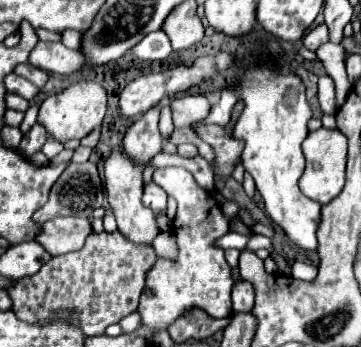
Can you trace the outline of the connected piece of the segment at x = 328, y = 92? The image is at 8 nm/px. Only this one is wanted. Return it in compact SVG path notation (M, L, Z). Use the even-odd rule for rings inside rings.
M328 75L319 77L318 100L324 114L336 113L335 86L332 78Z

